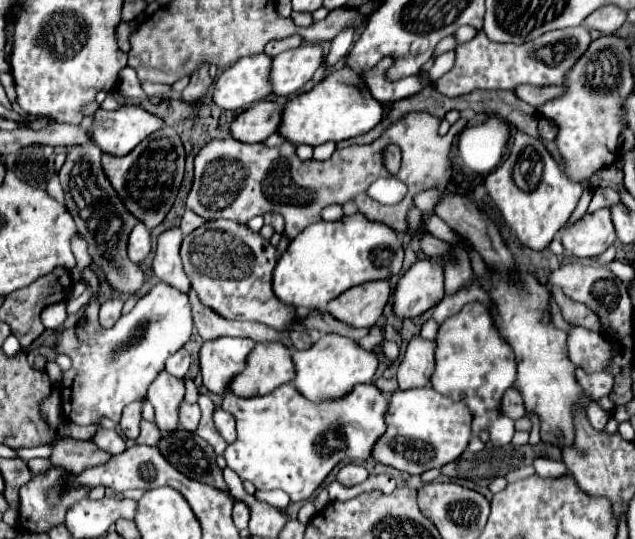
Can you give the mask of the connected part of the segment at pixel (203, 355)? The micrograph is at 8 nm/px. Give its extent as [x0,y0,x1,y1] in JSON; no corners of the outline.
[198,337,254,395]

